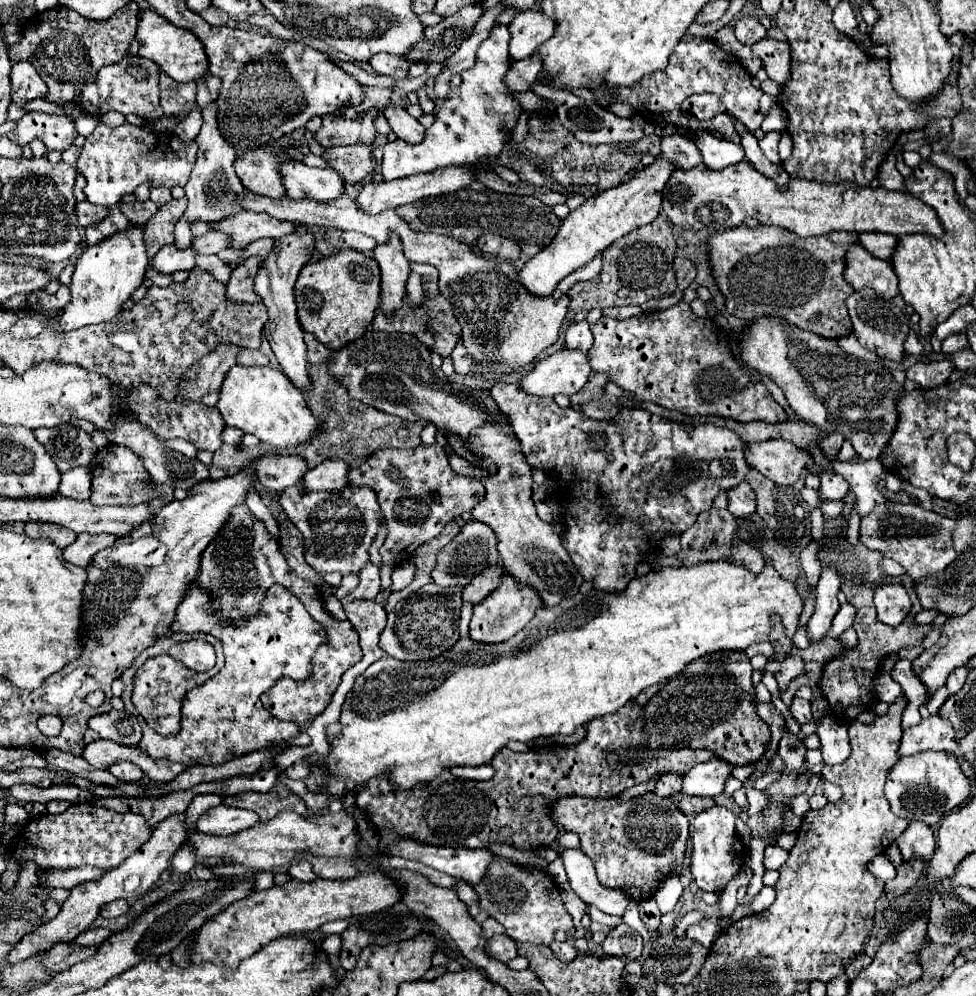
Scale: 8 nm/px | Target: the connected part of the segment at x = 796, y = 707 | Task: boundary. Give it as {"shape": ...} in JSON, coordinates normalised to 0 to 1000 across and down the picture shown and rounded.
{"shape":[[[814,700],[811,702],[811,708],[809,708],[809,716],[811,720],[822,728],[822,726],[828,726],[832,724],[832,716],[830,716],[830,706],[824,704],[824,702],[818,702]]]}

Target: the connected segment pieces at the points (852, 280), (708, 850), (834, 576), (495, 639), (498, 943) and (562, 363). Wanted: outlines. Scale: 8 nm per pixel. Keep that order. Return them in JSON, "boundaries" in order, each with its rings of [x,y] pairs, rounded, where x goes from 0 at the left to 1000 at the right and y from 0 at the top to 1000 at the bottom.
{"boundaries":[[[[883,246],[869,250],[869,270],[865,272],[865,278],[869,278],[869,284],[877,292],[891,288],[906,300],[916,300],[920,296],[920,276],[912,262],[891,256]]],[[[734,808],[727,810],[711,820],[711,836],[709,836],[709,864],[707,874],[711,879],[713,889],[719,895],[740,897],[748,883],[758,877],[758,860],[760,860],[760,846],[754,842],[754,820],[748,812]]],[[[842,569],[842,577],[836,589],[836,611],[828,623],[828,640],[830,644],[838,644],[848,634],[852,619],[857,617],[861,605],[857,601],[863,587],[863,579],[852,569]]],[[[516,577],[514,587],[504,593],[496,603],[486,607],[486,617],[482,623],[482,642],[490,646],[514,646],[535,634],[553,609],[553,599],[547,591],[533,591],[523,577]]],[[[506,939],[500,943],[498,947],[498,957],[502,961],[508,961],[516,967],[520,967],[523,963],[531,961],[531,953],[529,953],[529,945],[523,943],[520,939]]],[[[576,350],[559,360],[553,360],[547,366],[547,370],[533,381],[533,391],[543,395],[543,397],[549,397],[549,399],[568,399],[572,395],[584,399],[598,389],[598,385],[605,381],[605,377],[607,377],[607,370],[605,370],[598,354]]]]}

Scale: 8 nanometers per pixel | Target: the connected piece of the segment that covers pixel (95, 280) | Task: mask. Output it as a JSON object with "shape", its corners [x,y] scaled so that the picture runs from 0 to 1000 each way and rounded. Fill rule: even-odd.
{"shape":[[[137,230],[137,234],[119,234],[119,238],[111,238],[111,242],[90,248],[78,262],[78,270],[70,286],[74,300],[64,310],[55,334],[68,334],[117,320],[133,296],[145,286],[150,266],[152,260],[145,242],[145,230]]]}

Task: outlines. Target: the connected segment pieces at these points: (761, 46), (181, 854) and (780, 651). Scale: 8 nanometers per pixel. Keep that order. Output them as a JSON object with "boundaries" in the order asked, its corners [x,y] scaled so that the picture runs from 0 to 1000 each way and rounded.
{"boundaries":[[[[783,37],[775,45],[770,45],[770,51],[773,51],[773,55],[779,55],[781,61],[785,59],[783,67],[785,67],[787,77],[791,77],[797,85],[803,85],[803,81],[807,79],[807,73],[809,73],[809,49],[807,49],[807,43]]],[[[189,848],[189,852],[182,852],[176,860],[176,874],[180,879],[189,879],[189,877],[195,877],[197,872],[199,872],[197,856],[193,856],[193,848]]],[[[791,617],[791,634],[789,634],[789,646],[793,648],[793,664],[803,664],[809,660],[809,654],[814,650],[814,644],[807,640],[805,630],[801,626],[799,617]]]]}

